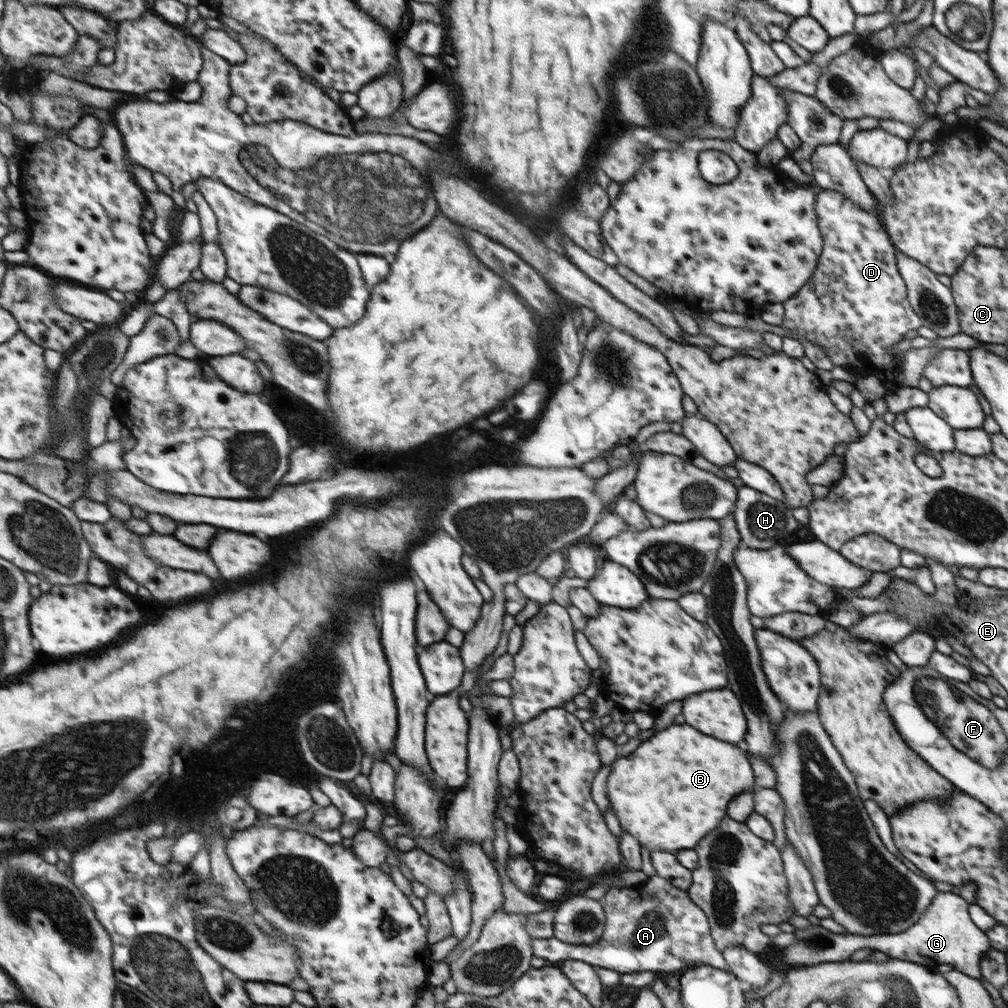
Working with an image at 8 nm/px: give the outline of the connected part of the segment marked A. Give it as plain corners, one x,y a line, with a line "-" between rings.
658,875
650,876
644,884
640,884
638,886
638,890
634,890
634,894
636,896
632,896
632,890
630,887
612,887
606,894
598,901
602,903
602,908
604,909
604,915
606,915
606,922
604,922
603,934
600,939
596,942
584,945
584,944
570,944
566,941
561,941
559,938
533,938
533,948
534,955
538,958
543,958
545,961
549,961
550,963
560,963
561,961
567,960
580,960
585,964
591,965
596,968
606,968
608,970
614,970
614,972
618,972
619,974
632,974
637,972
663,972
668,974
682,974
684,971
688,969
692,969
693,967
700,966
713,966
713,968
726,969
727,972
732,974
731,970
729,970
729,965
726,963
725,957
718,952
718,948
716,948
716,943
714,943
712,929
708,928
708,917
705,915
705,912
697,905
697,903
689,896
687,891
684,891
678,888
676,885
670,884
669,880
665,878
659,877

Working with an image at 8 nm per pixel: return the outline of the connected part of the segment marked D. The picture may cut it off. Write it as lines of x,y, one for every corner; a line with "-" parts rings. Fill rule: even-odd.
822,189
816,194
816,217
818,227
824,238
824,250
822,250
813,278
801,288
801,291
793,298
785,300
784,319
777,327
782,336
798,336
802,340
814,342
824,346
824,354
832,360
834,366
842,366
859,376
877,376
882,383
897,388
896,374
902,370
900,360
896,353
890,352
890,348
903,340
904,334
910,330
916,330
923,318
914,312
909,302
908,290
905,286
905,278
898,270
897,248
890,240
882,220
874,213
854,203
854,200
844,193
834,189

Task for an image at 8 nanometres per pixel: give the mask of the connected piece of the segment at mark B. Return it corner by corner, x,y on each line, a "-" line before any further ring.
674,724
674,726
670,726
670,728
662,730
662,732
656,732
650,740
642,742
628,758
626,758
626,756
618,756
611,766
612,771
606,780
606,795
608,795
610,807
616,814
618,820
620,820
620,826
622,826
626,832
632,832
632,836
636,836
642,846
648,846
650,852
654,852
654,850
664,850
664,852
676,854
676,852
682,850
682,848
693,849
699,843
698,840
704,838
706,832
714,830
714,828
720,824
720,820
726,816
726,806
728,806
728,802
730,802
734,796
738,796
738,794
750,792
756,785
753,764
750,763
750,758
746,755
746,751
736,744
722,742
722,740
716,740
716,738
712,738
712,736
706,736
706,734
694,730
694,728
688,726
688,724

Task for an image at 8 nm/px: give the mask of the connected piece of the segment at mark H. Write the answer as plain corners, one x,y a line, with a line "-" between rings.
740,485
738,492
737,508
734,510
737,530
741,534
741,540
748,548
768,550
774,548
774,544
786,542
786,537
798,528
798,522
793,518
793,510
788,509
783,502
779,502
766,494
762,494

